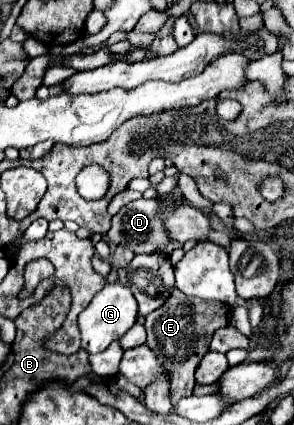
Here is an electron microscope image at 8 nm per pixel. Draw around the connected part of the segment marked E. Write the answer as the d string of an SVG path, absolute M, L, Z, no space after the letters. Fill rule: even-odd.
M174 290L172 296L162 304L156 312L146 316L146 344L160 356L160 362L168 366L170 374L170 400L172 406L176 406L176 400L192 396L192 388L196 386L194 372L200 364L200 360L210 350L210 338L214 330L228 324L230 306L216 304L212 300L196 300L190 296L184 296L180 290ZM190 342L190 350L186 350L186 344Z

